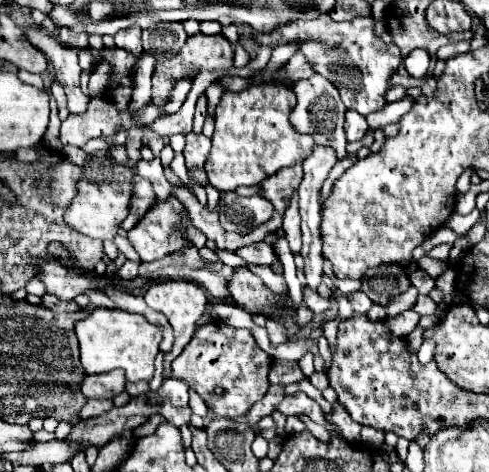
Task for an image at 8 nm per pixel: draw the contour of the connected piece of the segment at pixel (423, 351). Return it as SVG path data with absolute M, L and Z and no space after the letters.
M423 340L423 346L417 352L419 362L431 362L435 358L435 342L433 340Z

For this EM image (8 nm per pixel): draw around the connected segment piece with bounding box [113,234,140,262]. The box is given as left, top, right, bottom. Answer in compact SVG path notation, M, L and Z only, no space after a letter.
M117 234L113 241L119 252L121 252L127 260L140 262L138 253L126 237L122 237Z

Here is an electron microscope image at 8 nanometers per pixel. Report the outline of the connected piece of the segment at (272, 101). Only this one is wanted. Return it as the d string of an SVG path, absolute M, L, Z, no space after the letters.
M277 84L249 86L241 92L223 92L215 112L215 132L211 138L213 146L205 162L205 172L209 182L217 190L235 190L237 186L257 186L263 178L279 172L281 168L287 168L305 160L312 153L315 142L312 135L299 134L291 126L289 114L293 108L295 108L293 90L285 86L277 86Z

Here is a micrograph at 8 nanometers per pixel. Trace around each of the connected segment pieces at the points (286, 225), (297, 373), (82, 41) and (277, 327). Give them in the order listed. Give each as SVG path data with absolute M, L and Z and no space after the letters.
M297 192L293 194L291 206L287 208L287 212L283 214L283 230L285 230L285 238L291 246L293 254L299 254L301 250L301 228L299 228L299 206L297 206Z
M274 360L268 375L270 384L288 385L305 378L306 376L302 373L298 363L288 360Z
M59 26L57 28L57 38L69 48L89 50L89 34L85 34L85 32L75 32L75 30L67 28L67 26Z
M267 320L267 332L269 332L269 338L271 338L271 344L273 346L279 346L287 340L287 328L279 322L279 320Z

